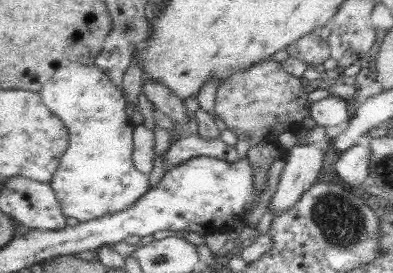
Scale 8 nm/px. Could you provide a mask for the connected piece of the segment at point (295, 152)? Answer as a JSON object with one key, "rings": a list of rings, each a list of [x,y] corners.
{"rings":[[[300,144],[288,150],[285,170],[281,172],[278,187],[269,207],[276,215],[295,207],[301,196],[322,177],[327,151],[312,144]]]}

